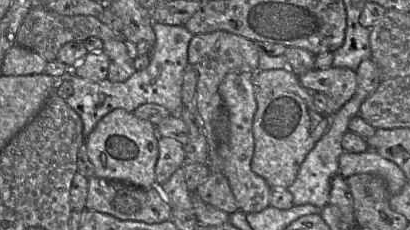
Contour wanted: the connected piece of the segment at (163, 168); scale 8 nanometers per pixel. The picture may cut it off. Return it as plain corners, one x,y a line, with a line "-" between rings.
158,137
158,159
155,165
157,184
164,184
186,163
183,145
168,137

